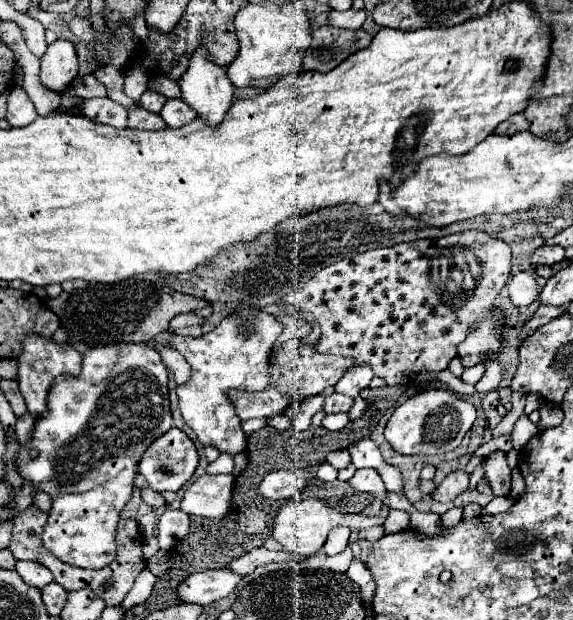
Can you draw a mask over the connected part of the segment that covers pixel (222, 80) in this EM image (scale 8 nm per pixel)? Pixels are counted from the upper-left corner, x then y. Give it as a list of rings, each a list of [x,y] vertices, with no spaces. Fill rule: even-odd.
[[[199,43],[197,51],[191,55],[189,59],[189,67],[187,71],[183,73],[183,77],[179,79],[179,85],[181,85],[181,97],[187,105],[191,105],[203,119],[207,119],[207,123],[211,125],[219,125],[219,121],[223,121],[227,109],[231,107],[233,103],[233,93],[235,93],[235,87],[233,83],[229,81],[227,73],[225,73],[225,67],[209,61],[209,51],[203,43]]]

